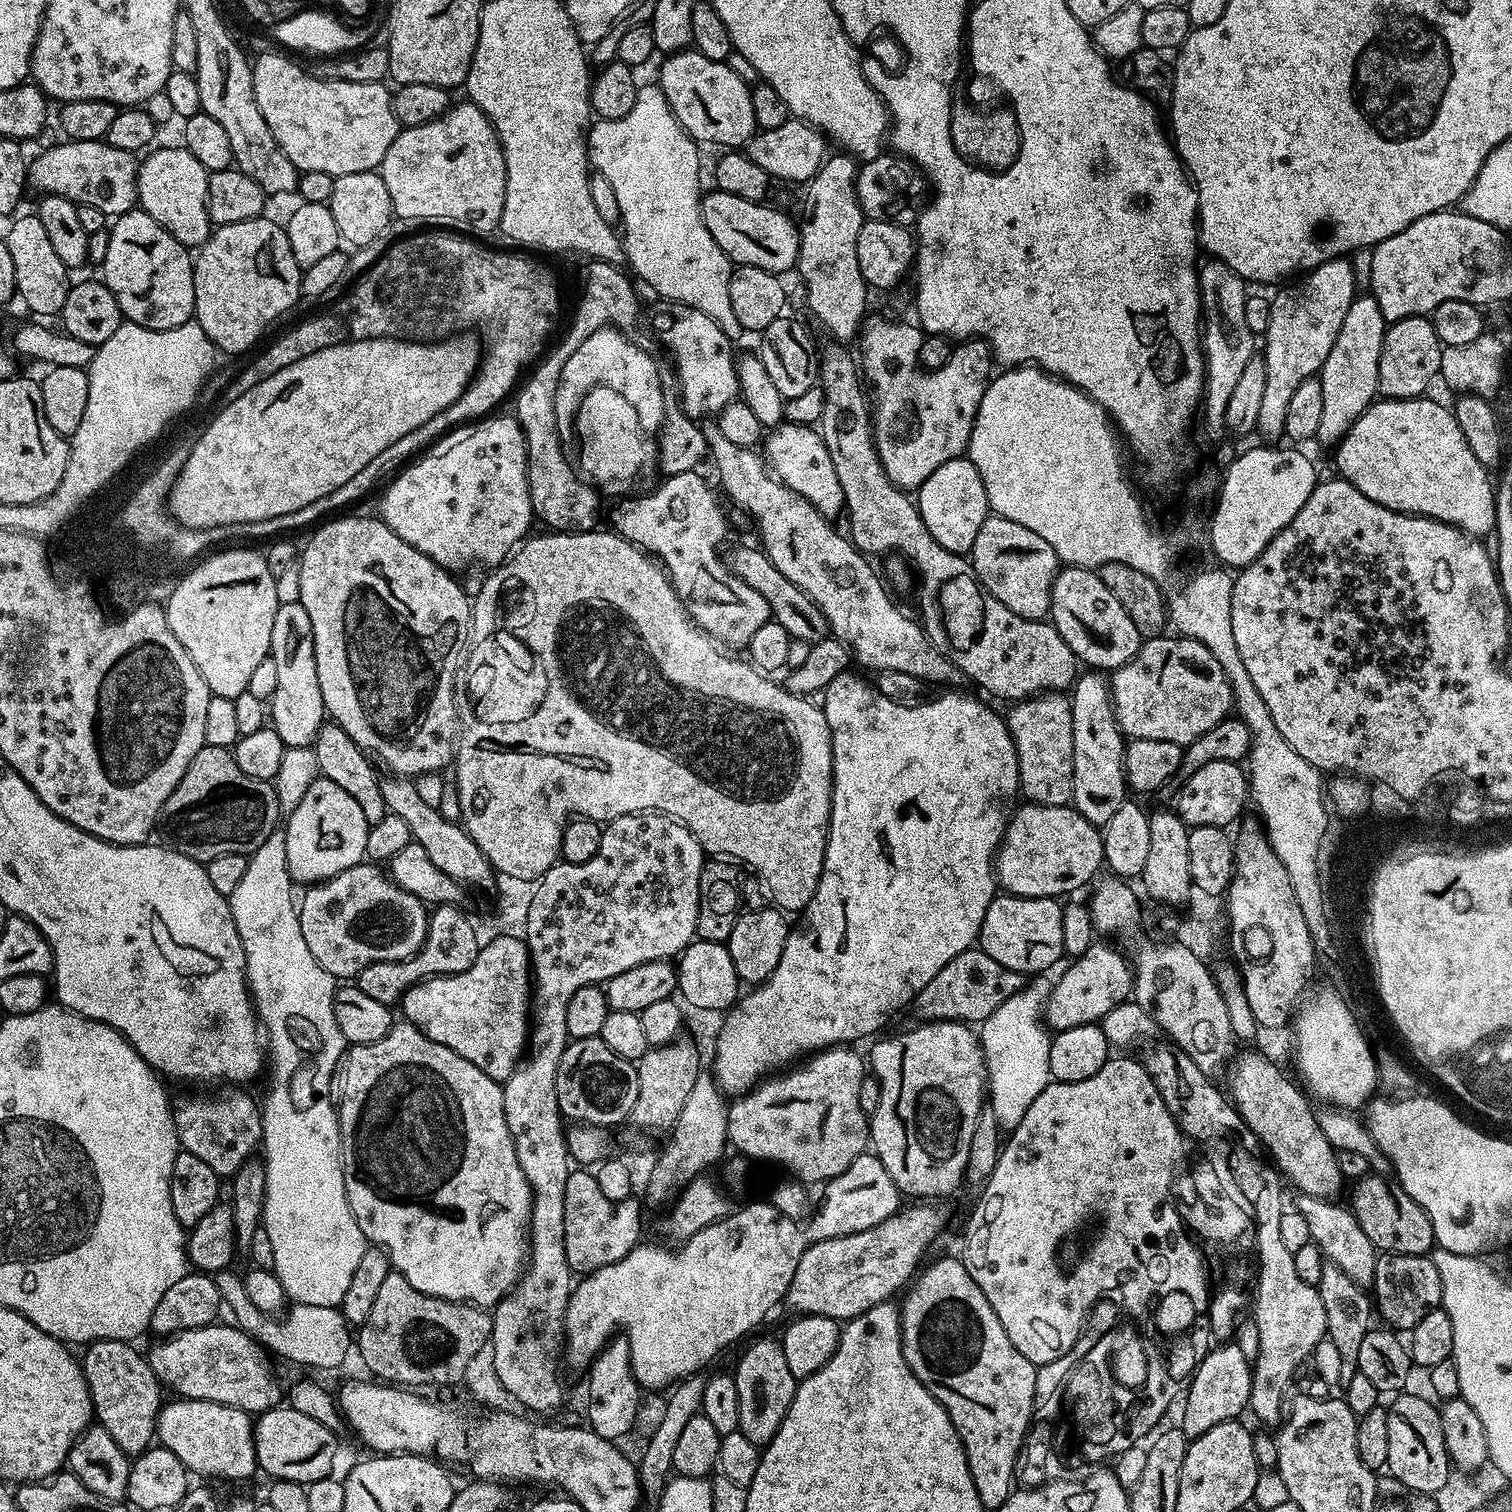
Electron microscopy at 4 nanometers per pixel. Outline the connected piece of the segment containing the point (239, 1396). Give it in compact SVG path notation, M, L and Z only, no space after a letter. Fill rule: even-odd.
M217 1322L207 1324L204 1328L195 1328L178 1332L174 1336L161 1339L147 1353L154 1374L165 1389L173 1388L177 1397L186 1400L209 1400L226 1406L234 1406L249 1414L268 1412L277 1407L282 1400L282 1388L276 1385L276 1376L272 1373L269 1353L257 1344L242 1327L235 1328L232 1324Z

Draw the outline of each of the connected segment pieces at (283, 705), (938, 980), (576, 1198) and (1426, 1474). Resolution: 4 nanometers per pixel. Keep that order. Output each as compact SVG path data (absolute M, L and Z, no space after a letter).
M298 602L281 603L274 614L274 634L270 668L276 671L276 689L270 700L270 724L278 738L289 748L306 748L315 741L326 713L322 702L322 690L318 686L318 666L314 658L314 630L310 626L310 614Z
M973 946L958 954L958 958L946 962L946 966L942 966L942 970L938 970L938 974L934 974L930 982L926 982L923 990L916 995L914 1009L916 1008L919 1019L924 1022L958 1020L969 1026L976 1026L990 1018L990 1014L994 1014L994 1010L998 1010L998 1006L1006 1002L1006 998L1018 994L1025 983L1025 973L1015 972L994 962L990 954Z
M569 1171L566 1178L564 1245L566 1262L573 1273L587 1274L602 1270L602 1266L610 1266L626 1258L626 1254L630 1254L630 1250L634 1250L636 1245L641 1243L640 1227L643 1226L644 1220L640 1217L641 1201L637 1200L629 1198L622 1202L610 1202L610 1198L602 1194L602 1189L598 1187L591 1171Z
M1400 1394L1395 1397L1396 1400L1393 1404L1389 1403L1387 1405L1388 1410L1388 1421L1387 1421L1387 1431L1389 1431L1389 1441L1390 1441L1390 1454L1388 1455L1388 1463L1386 1465L1387 1471L1390 1473L1392 1479L1400 1483L1401 1489L1407 1490L1409 1488L1412 1494L1435 1494L1436 1492L1442 1490L1442 1486L1445 1485L1448 1473L1450 1471L1450 1461L1448 1459L1448 1451L1446 1450L1446 1442L1442 1438L1442 1418L1440 1417L1439 1407L1434 1403L1431 1404L1428 1400L1423 1400L1420 1396L1404 1396L1408 1394Z

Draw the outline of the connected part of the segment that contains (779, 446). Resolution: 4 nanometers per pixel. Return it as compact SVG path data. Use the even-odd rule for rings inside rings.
M781 423L767 433L762 448L768 451L767 463L781 483L808 500L821 515L835 518L839 512L841 515L845 511L842 482L838 482L838 474L834 474L834 462L830 462L824 439L815 427L807 424Z

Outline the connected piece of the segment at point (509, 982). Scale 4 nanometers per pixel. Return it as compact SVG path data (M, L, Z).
M512 937L494 938L474 958L470 970L453 976L432 976L406 990L403 1019L426 1038L462 1054L482 1074L505 1081L526 1052L530 1035L532 977L528 946Z

